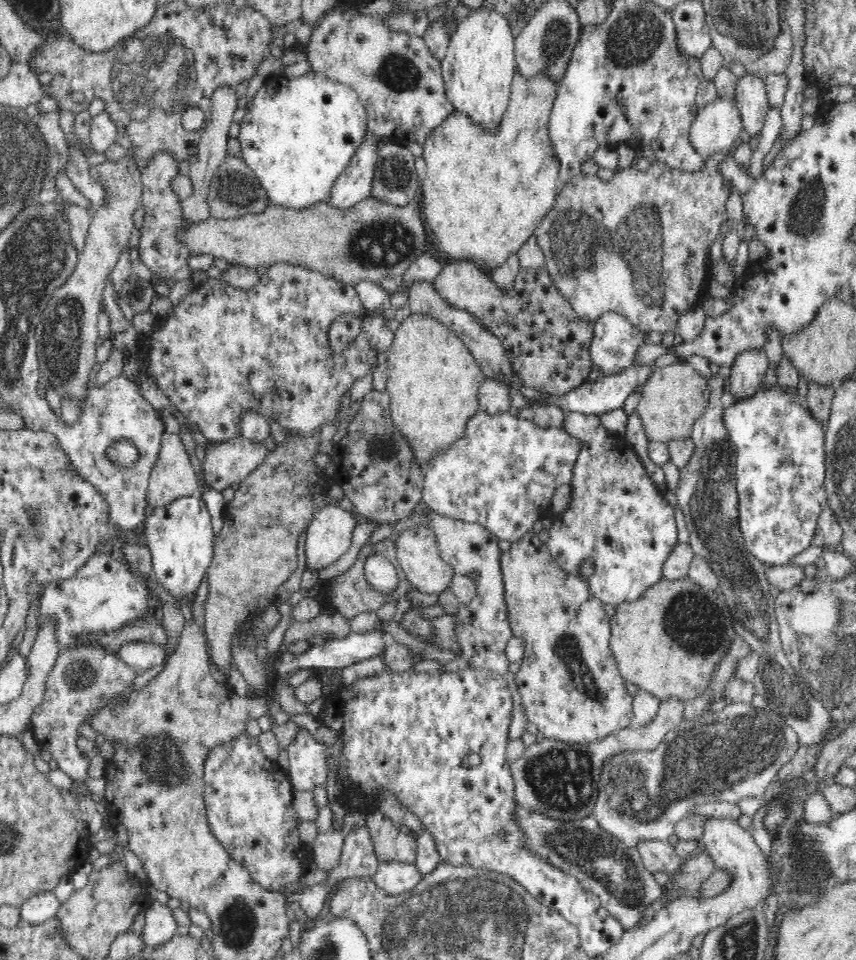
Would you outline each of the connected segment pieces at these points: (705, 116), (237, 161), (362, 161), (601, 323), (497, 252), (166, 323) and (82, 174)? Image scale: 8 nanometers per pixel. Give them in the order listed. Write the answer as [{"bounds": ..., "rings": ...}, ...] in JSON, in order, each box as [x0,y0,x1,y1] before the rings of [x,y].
[{"bounds":[690,96,743,158],"rings":[[[718,96],[714,102],[698,110],[690,130],[690,145],[705,158],[728,153],[738,143],[743,131],[736,102]]]},{"bounds":[204,154,271,218],"rings":[[[227,154],[220,166],[218,166],[210,188],[209,194],[204,200],[209,205],[211,216],[217,218],[231,218],[246,216],[249,213],[262,213],[271,201],[268,199],[266,189],[258,182],[254,172],[244,162],[244,159]]]},{"bounds":[328,129,384,209],"rings":[[[370,129],[363,144],[355,149],[346,170],[335,180],[328,202],[334,209],[350,209],[371,196],[377,150],[384,144]]]},{"bounds":[589,311,646,376],"rings":[[[612,311],[604,313],[593,325],[589,355],[594,368],[600,368],[600,376],[614,376],[624,368],[637,366],[636,356],[646,340],[644,331]]]},{"bounds":[421,69,561,271],"rings":[[[546,69],[542,73],[535,74],[534,77],[524,77],[520,71],[515,71],[513,83],[511,84],[511,96],[507,106],[506,113],[502,114],[499,128],[486,133],[486,130],[481,126],[474,125],[474,120],[470,120],[465,113],[460,113],[458,110],[450,113],[447,118],[440,124],[422,144],[423,159],[426,165],[426,178],[421,181],[421,196],[422,196],[422,215],[426,221],[427,228],[432,232],[436,241],[436,248],[440,252],[444,252],[446,256],[454,258],[454,260],[472,260],[477,261],[481,268],[492,271],[494,268],[504,264],[506,258],[510,254],[517,254],[519,248],[534,235],[535,228],[543,216],[554,207],[558,197],[558,191],[561,187],[559,182],[560,161],[557,159],[557,153],[554,152],[554,145],[550,141],[549,136],[549,116],[553,108],[553,103],[556,97],[558,84],[554,82],[554,78],[550,77],[550,73],[546,73]]]},{"bounds":[122,261,382,443],"rings":[[[285,261],[278,262],[278,264],[272,264],[261,276],[259,282],[254,284],[254,286],[248,290],[236,289],[229,283],[226,283],[222,277],[221,279],[209,278],[209,280],[206,280],[204,284],[194,283],[194,285],[195,287],[193,291],[187,296],[182,296],[182,300],[178,300],[178,304],[172,305],[172,310],[170,310],[164,318],[155,318],[154,316],[154,324],[152,324],[152,330],[150,330],[150,332],[141,332],[138,329],[138,350],[136,350],[136,352],[122,353],[123,356],[129,355],[130,353],[132,353],[132,355],[136,355],[136,357],[138,357],[138,375],[142,372],[142,376],[150,376],[150,380],[154,380],[154,384],[158,385],[158,392],[162,392],[162,396],[166,396],[166,400],[170,400],[170,404],[175,406],[175,410],[179,410],[186,416],[186,418],[194,422],[194,424],[198,426],[198,430],[200,430],[202,434],[212,443],[222,443],[240,437],[240,418],[242,415],[246,415],[249,412],[256,412],[260,415],[264,415],[264,417],[268,420],[276,419],[276,421],[280,421],[280,425],[284,426],[284,429],[286,429],[287,436],[305,437],[307,440],[310,440],[319,433],[319,429],[326,428],[326,424],[330,424],[330,422],[334,420],[335,416],[338,416],[338,405],[342,404],[342,396],[346,396],[346,392],[350,392],[350,388],[354,388],[354,384],[358,384],[358,380],[362,380],[362,376],[366,376],[366,372],[370,372],[370,368],[378,368],[378,366],[382,363],[382,356],[379,354],[378,350],[374,348],[374,337],[370,336],[369,333],[366,333],[366,344],[358,344],[358,342],[356,342],[356,344],[352,344],[352,346],[350,346],[346,351],[342,352],[332,351],[330,343],[328,343],[328,331],[330,325],[334,322],[334,320],[336,320],[336,318],[342,316],[342,314],[353,314],[354,316],[362,318],[366,314],[366,310],[360,302],[360,297],[353,285],[344,285],[343,283],[338,282],[335,278],[324,276],[321,272],[316,272],[312,268],[304,268],[301,265],[294,265]]]},{"bounds":[66,142,106,209],"rings":[[[68,142],[68,164],[66,164],[66,175],[69,177],[75,188],[89,200],[92,207],[97,209],[106,201],[106,191],[97,182],[90,164],[84,153]]]}]

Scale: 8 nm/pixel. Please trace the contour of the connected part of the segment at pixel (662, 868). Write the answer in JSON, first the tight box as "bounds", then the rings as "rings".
{"bounds":[636,839,683,878],"rings":[[[642,839],[642,842],[636,844],[636,848],[643,866],[651,873],[666,872],[671,878],[680,871],[683,861],[668,840]]]}

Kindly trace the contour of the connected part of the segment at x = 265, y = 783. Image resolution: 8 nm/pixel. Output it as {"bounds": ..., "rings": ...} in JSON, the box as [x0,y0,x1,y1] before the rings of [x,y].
{"bounds":[203,731,304,894],"rings":[[[244,731],[242,734],[238,735],[236,739],[229,740],[228,743],[219,744],[218,746],[212,748],[209,755],[206,757],[205,763],[203,764],[203,781],[204,781],[204,804],[206,807],[206,816],[209,823],[209,828],[212,834],[219,840],[224,849],[228,851],[231,858],[242,863],[242,866],[252,875],[252,878],[267,891],[280,891],[282,894],[285,892],[284,884],[294,883],[296,884],[302,876],[304,876],[304,854],[302,854],[302,841],[298,833],[298,824],[301,821],[297,812],[293,807],[293,791],[294,788],[289,782],[287,773],[284,772],[282,767],[278,762],[274,760],[269,760],[266,755],[260,749],[258,745],[257,737],[252,737]]]}

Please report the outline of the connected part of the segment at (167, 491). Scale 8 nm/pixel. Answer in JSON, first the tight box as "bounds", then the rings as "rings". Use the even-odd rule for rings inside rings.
{"bounds":[145,432,198,510],"rings":[[[165,432],[162,434],[158,460],[154,463],[154,468],[150,472],[145,496],[148,510],[158,508],[160,504],[170,504],[172,500],[176,500],[180,496],[192,496],[192,494],[197,493],[198,480],[196,479],[196,470],[192,463],[190,463],[188,453],[184,449],[180,435]]]}

